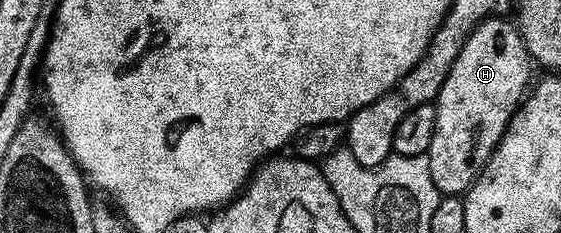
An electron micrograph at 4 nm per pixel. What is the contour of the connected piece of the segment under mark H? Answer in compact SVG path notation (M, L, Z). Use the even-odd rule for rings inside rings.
M503 17L482 19L468 33L467 40L461 45L434 102L437 125L426 156L433 185L440 196L462 196L483 172L483 166L494 153L495 146L501 141L509 121L515 116L515 111L532 86L531 67L533 68L533 60L527 54L514 22Z

